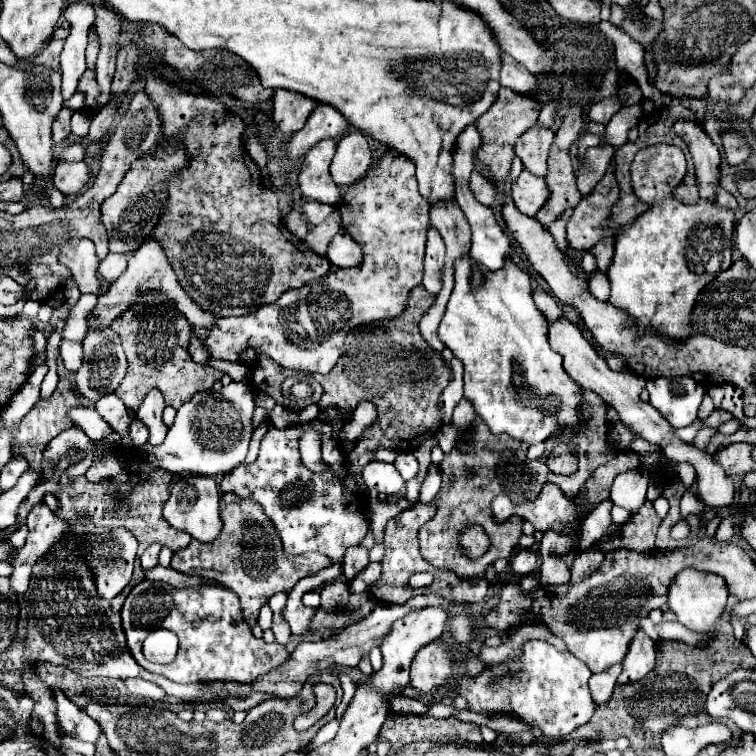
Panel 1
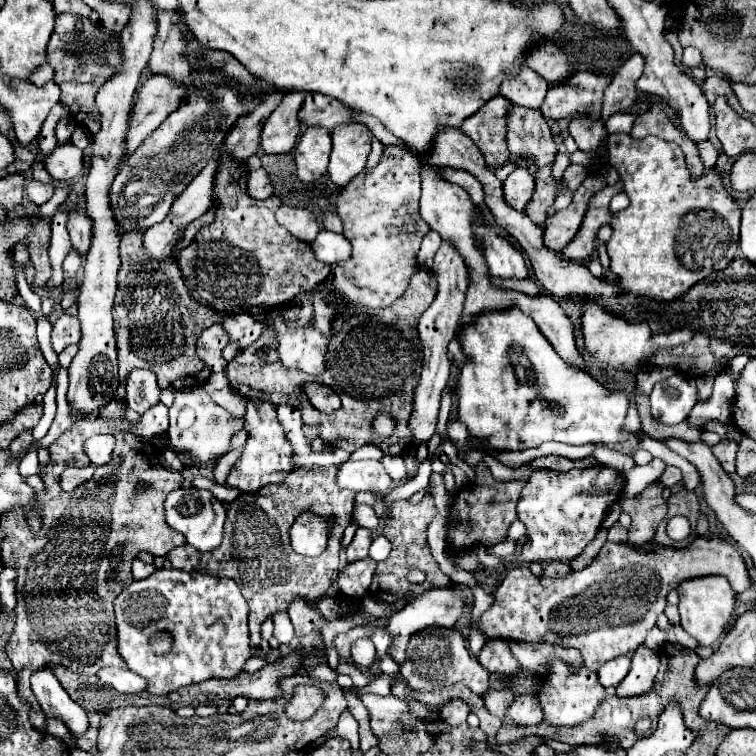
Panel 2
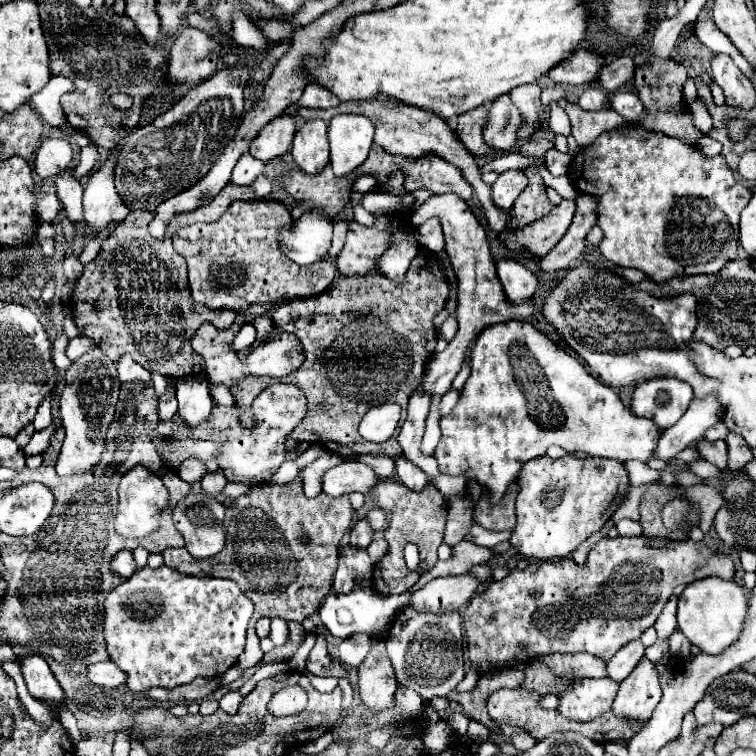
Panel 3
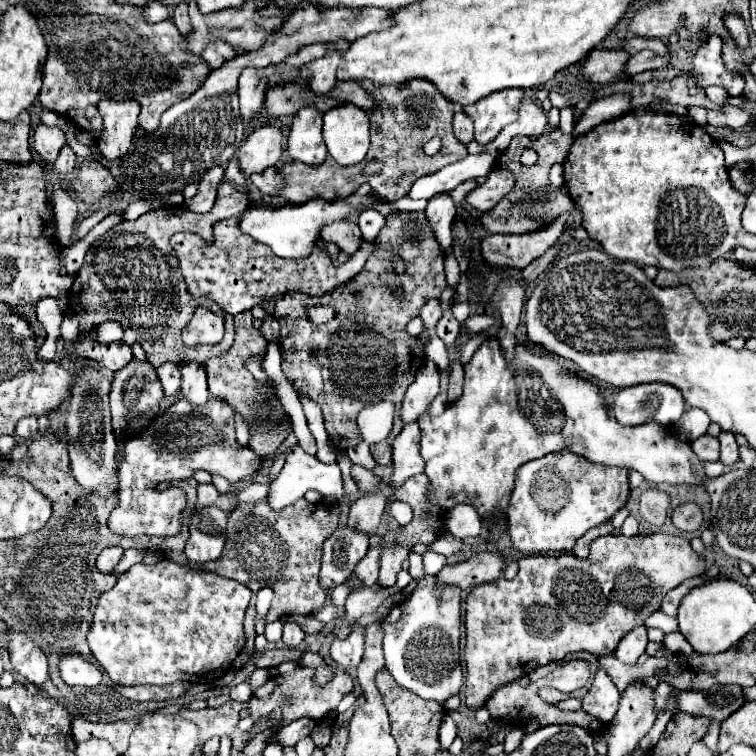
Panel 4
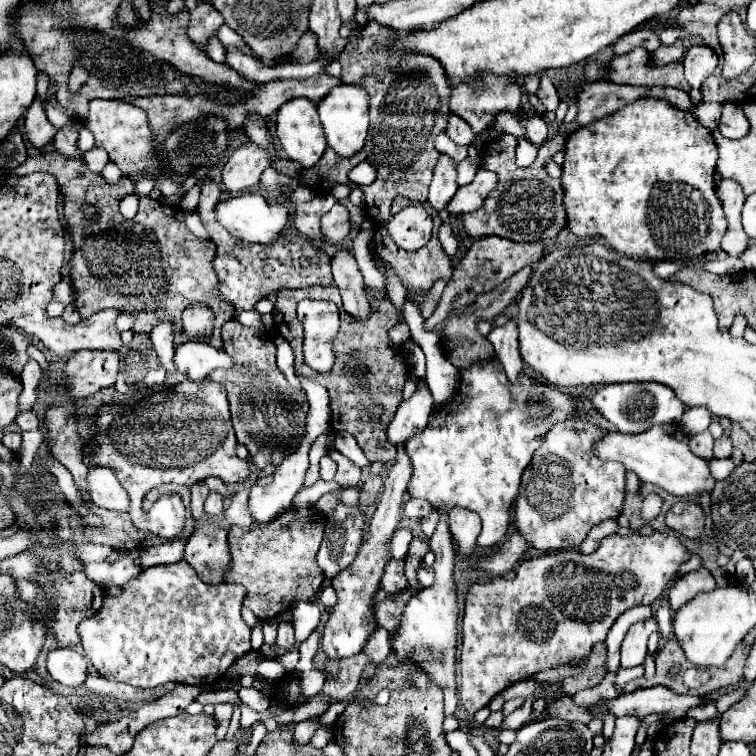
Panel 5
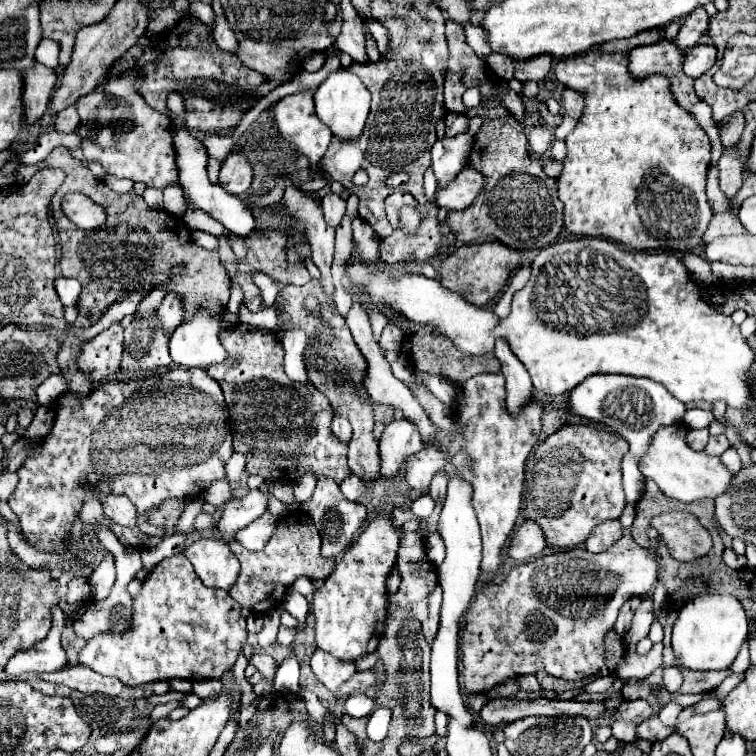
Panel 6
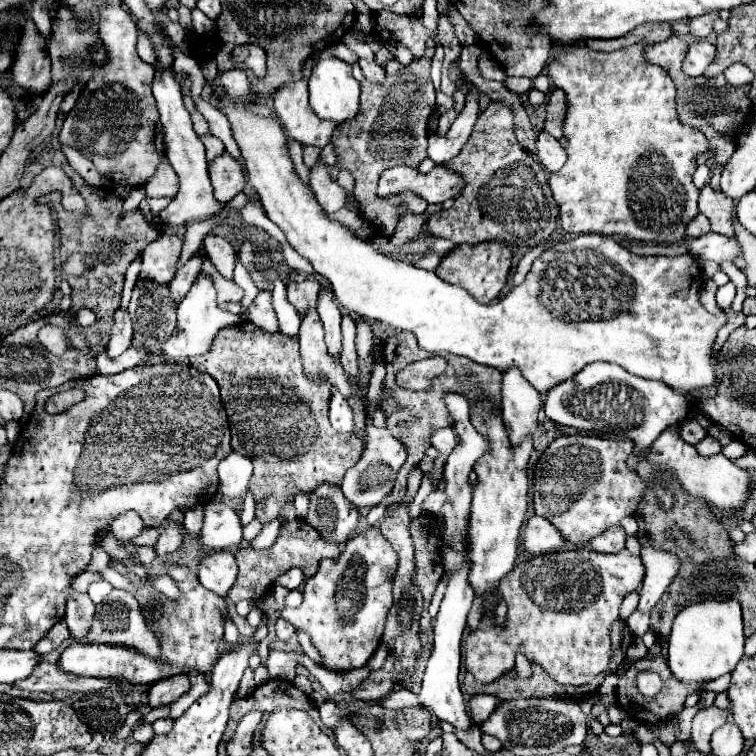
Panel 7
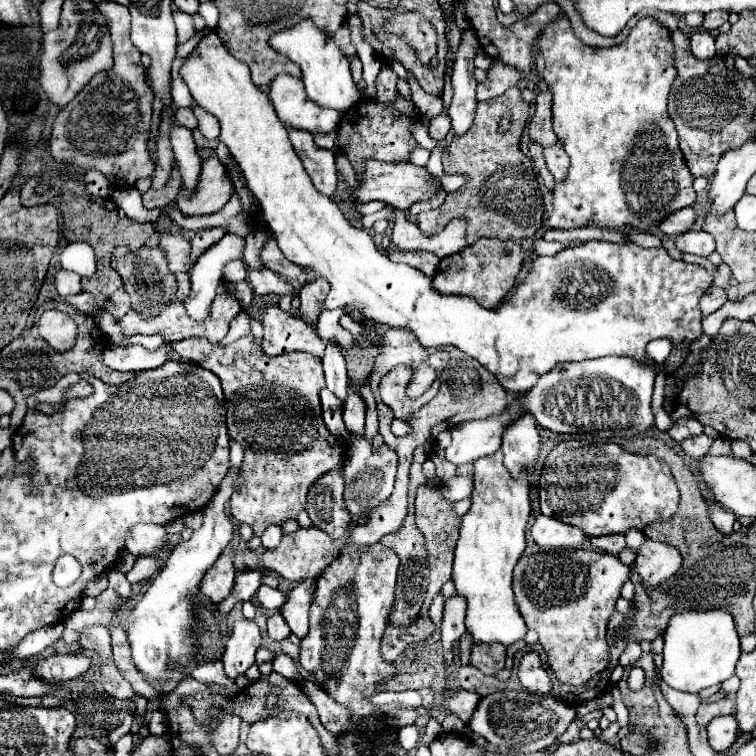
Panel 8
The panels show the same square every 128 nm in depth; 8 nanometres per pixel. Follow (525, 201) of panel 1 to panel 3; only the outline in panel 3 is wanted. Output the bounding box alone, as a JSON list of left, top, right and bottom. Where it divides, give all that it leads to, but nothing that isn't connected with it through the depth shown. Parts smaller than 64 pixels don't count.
[492,170,528,210]

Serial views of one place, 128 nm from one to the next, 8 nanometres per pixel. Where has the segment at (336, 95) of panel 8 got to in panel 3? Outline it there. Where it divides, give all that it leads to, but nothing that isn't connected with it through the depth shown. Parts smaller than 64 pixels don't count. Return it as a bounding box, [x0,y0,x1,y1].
[328,114,374,176]

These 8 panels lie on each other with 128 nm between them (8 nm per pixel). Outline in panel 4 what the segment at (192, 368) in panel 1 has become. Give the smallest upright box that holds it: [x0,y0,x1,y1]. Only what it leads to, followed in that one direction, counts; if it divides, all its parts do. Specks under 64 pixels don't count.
[68,182,250,366]

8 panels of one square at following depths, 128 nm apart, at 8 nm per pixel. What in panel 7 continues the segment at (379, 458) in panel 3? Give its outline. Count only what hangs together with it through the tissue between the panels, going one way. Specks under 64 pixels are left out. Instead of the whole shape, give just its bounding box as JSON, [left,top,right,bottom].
[330,386,354,430]

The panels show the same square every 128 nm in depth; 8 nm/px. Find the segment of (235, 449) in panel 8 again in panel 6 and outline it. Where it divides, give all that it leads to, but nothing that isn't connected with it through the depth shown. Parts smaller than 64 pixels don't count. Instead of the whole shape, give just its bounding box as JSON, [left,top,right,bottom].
[226,454,246,486]

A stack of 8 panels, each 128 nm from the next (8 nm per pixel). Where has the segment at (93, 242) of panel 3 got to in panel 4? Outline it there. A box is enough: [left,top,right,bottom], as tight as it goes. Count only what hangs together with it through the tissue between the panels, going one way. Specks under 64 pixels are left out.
[123,201,162,221]

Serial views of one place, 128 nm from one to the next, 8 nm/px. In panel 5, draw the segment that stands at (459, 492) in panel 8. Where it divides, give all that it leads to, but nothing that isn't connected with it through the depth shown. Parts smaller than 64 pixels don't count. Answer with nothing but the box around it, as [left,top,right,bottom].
[404,498,432,518]

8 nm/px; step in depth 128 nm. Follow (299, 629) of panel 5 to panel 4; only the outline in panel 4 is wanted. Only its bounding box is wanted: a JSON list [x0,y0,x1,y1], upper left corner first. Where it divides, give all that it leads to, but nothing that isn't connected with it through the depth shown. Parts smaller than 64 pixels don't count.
[312,604,344,624]

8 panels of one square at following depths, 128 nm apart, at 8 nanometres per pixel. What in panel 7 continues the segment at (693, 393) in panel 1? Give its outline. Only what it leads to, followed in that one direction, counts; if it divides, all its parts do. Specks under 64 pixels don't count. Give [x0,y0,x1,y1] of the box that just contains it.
[544,362,688,464]

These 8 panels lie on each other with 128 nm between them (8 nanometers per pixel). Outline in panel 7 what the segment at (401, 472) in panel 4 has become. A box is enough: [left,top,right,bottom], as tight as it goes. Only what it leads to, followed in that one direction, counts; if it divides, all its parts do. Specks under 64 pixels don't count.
[282,528,398,672]

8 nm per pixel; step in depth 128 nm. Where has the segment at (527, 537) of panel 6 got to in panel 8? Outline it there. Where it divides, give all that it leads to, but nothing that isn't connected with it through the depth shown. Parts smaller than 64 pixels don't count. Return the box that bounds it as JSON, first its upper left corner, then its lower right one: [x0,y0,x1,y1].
[530,514,586,548]

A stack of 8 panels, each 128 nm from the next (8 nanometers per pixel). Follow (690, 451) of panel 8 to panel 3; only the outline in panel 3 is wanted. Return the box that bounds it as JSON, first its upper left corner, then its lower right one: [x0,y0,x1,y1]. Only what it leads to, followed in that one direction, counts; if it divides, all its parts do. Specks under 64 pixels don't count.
[726,432,752,472]

